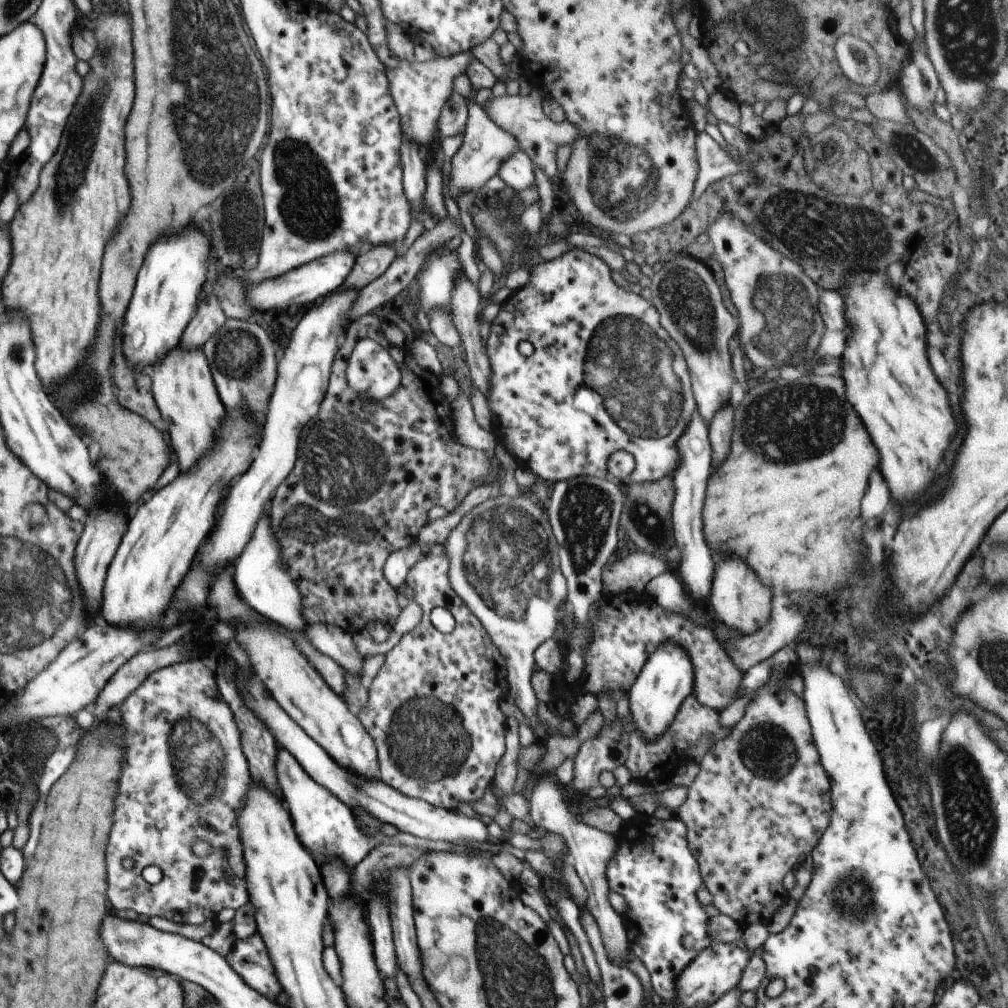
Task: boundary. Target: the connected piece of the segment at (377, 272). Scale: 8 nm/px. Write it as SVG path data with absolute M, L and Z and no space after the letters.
M381 245L371 248L367 253L358 255L348 278L340 288L360 290L369 282L376 280L384 274L384 271L396 258L395 247L392 245Z

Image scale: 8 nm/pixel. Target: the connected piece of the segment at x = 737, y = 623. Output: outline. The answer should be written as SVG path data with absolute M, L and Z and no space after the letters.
M728 556L726 560L716 557L715 559L715 573L708 602L712 604L716 618L722 622L722 625L742 636L754 634L769 621L772 608L770 590L762 586L756 574L738 558Z

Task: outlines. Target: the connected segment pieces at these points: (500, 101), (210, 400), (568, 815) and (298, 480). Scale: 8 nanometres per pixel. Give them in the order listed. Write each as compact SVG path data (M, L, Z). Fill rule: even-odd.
M533 90L527 96L508 95L493 97L492 100L485 104L487 115L503 128L507 133L515 136L519 142L519 148L522 149L533 162L534 166L538 166L550 182L557 180L559 174L556 172L556 150L558 146L563 144L572 144L581 136L581 130L571 122L564 121L560 124L552 122L543 111L543 100L546 97L544 90Z
M176 348L170 354L174 356L159 361L160 364L154 368L150 378L157 407L160 409L163 421L168 425L165 433L168 443L178 456L180 470L185 473L213 446L226 410L212 382L212 374L203 351L186 352Z
M550 775L540 776L530 783L528 790L528 802L530 802L529 814L532 826L544 828L546 832L557 833L565 840L568 847L569 858L572 861L574 877L580 878L587 890L587 910L598 923L601 932L603 945L605 946L608 958L618 966L622 966L622 960L626 958L629 951L629 940L624 919L621 914L616 913L608 894L611 888L607 879L607 868L612 857L617 851L617 838L615 835L589 827L580 822L576 815L570 812L566 800L560 792L560 782Z
M368 313L367 315L361 316L358 320L353 321L347 328L346 340L342 338L342 346L338 349L334 362L331 366L330 382L327 391L325 392L324 402L320 406L320 412L316 418L312 418L302 434L300 434L300 448L298 448L298 460L294 463L293 469L288 473L288 476L282 481L282 484L275 490L275 495L271 500L271 525L275 532L275 537L281 544L281 555L282 564L284 568L291 574L293 581L299 588L302 597L302 614L305 621L308 624L324 623L327 625L336 625L337 627L343 628L346 632L351 635L360 632L365 628L365 625L369 620L380 620L387 626L392 626L395 623L396 618L400 614L400 608L396 601L397 590L386 580L384 576L384 565L388 560L391 553L397 550L409 547L412 544L416 544L419 536L419 528L424 526L428 520L428 510L436 505L446 506L449 510L453 510L459 501L464 501L468 498L469 492L476 486L475 481L481 480L490 472L494 458L489 454L481 450L471 449L460 443L454 435L452 424L453 414L451 410L451 402L444 396L441 391L441 381L436 375L433 375L430 371L424 370L417 365L417 362L412 358L410 348L400 347L395 349L391 344L384 338L381 329L382 319ZM369 338L375 340L378 344L381 344L385 349L393 352L393 358L400 358L400 368L402 381L400 386L390 395L390 410L388 408L382 408L380 404L374 402L374 412L372 412L372 404L364 398L360 398L355 390L349 386L346 371L349 365L349 358L351 357L353 348L356 346L358 341Z

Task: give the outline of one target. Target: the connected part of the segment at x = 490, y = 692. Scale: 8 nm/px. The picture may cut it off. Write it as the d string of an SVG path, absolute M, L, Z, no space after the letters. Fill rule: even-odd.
M430 545L423 552L424 556L406 577L406 585L415 592L413 600L423 610L422 620L387 652L378 674L366 682L368 704L357 717L376 743L380 779L406 796L454 811L460 802L472 803L484 796L486 787L495 778L496 764L504 756L508 716L500 709L500 696L504 694L500 680L507 670L505 658L483 624L452 590L444 545ZM436 606L447 608L453 614L456 627L452 633L442 633L430 622L430 611Z

